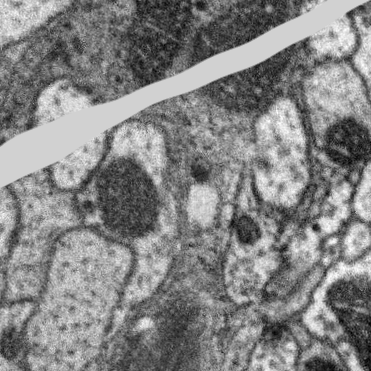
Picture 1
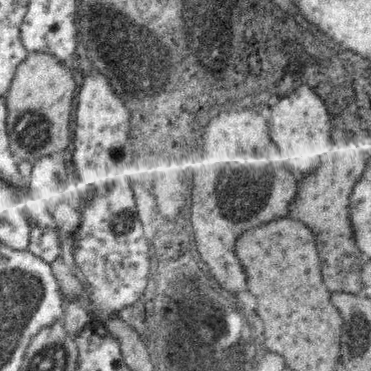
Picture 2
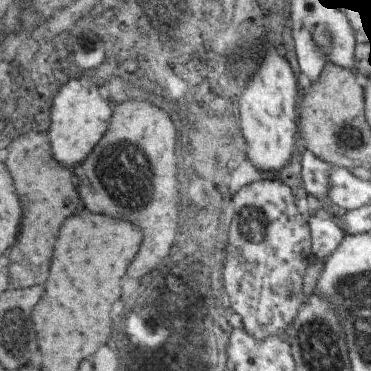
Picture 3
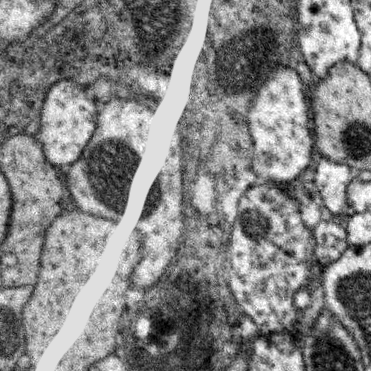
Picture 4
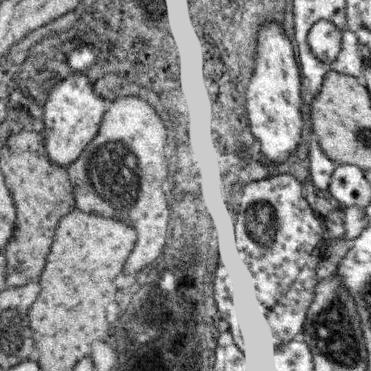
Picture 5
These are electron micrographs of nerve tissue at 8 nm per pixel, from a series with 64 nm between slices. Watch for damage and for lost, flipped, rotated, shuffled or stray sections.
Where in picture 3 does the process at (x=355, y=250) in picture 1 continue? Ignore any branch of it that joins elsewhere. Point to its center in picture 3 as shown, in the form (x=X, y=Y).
(x=355, y=222)

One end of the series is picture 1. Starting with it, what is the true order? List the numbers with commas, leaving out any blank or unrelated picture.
1, 2, 4, 3, 5

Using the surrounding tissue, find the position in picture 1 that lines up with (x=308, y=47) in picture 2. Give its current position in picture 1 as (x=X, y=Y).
(x=59, y=37)

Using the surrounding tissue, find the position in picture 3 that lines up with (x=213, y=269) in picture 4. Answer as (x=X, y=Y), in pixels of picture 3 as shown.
(x=206, y=266)

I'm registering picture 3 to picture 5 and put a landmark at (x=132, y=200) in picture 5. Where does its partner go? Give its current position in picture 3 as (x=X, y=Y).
(x=144, y=197)

